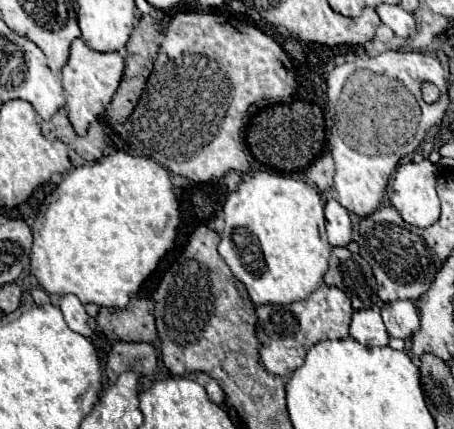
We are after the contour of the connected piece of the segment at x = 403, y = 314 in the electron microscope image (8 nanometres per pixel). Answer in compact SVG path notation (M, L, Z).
M412 301L384 303L382 305L382 319L384 319L384 325L386 325L390 337L408 339L420 327L416 305Z

